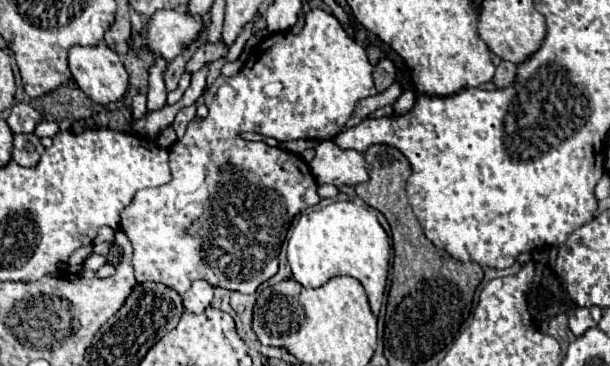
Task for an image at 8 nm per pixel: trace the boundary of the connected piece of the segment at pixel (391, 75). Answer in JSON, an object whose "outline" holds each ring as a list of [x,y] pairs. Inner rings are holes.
{"outline":[[[387,57],[379,59],[379,63],[375,65],[375,69],[373,69],[373,81],[375,81],[375,89],[379,93],[385,91],[395,81],[395,67],[393,67],[393,63]]]}

